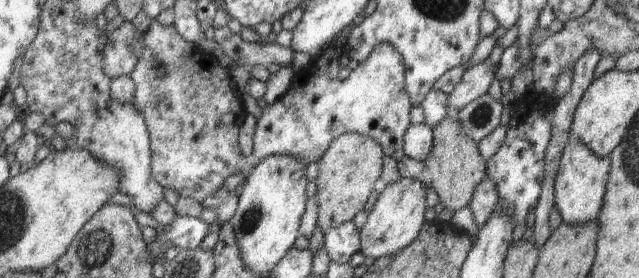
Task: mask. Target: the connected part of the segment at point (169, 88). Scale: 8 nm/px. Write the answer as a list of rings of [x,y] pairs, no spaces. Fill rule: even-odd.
[[[156,20],[151,22],[148,31],[144,33],[144,42],[145,47],[142,49],[135,69],[129,75],[135,84],[135,97],[132,104],[139,110],[139,113],[144,115],[147,131],[149,132],[149,139],[151,142],[151,173],[153,178],[160,183],[160,186],[163,186],[164,190],[172,188],[172,190],[176,190],[176,192],[180,194],[180,197],[190,198],[199,203],[201,203],[207,196],[212,196],[220,187],[222,187],[224,181],[231,174],[242,173],[246,180],[252,168],[246,161],[246,157],[242,157],[238,148],[238,134],[240,134],[240,127],[245,120],[246,110],[243,106],[241,95],[230,86],[231,75],[229,65],[222,59],[216,58],[213,54],[200,50],[196,44],[183,40],[174,25],[162,25]],[[161,65],[167,69],[163,75],[159,75]]]

